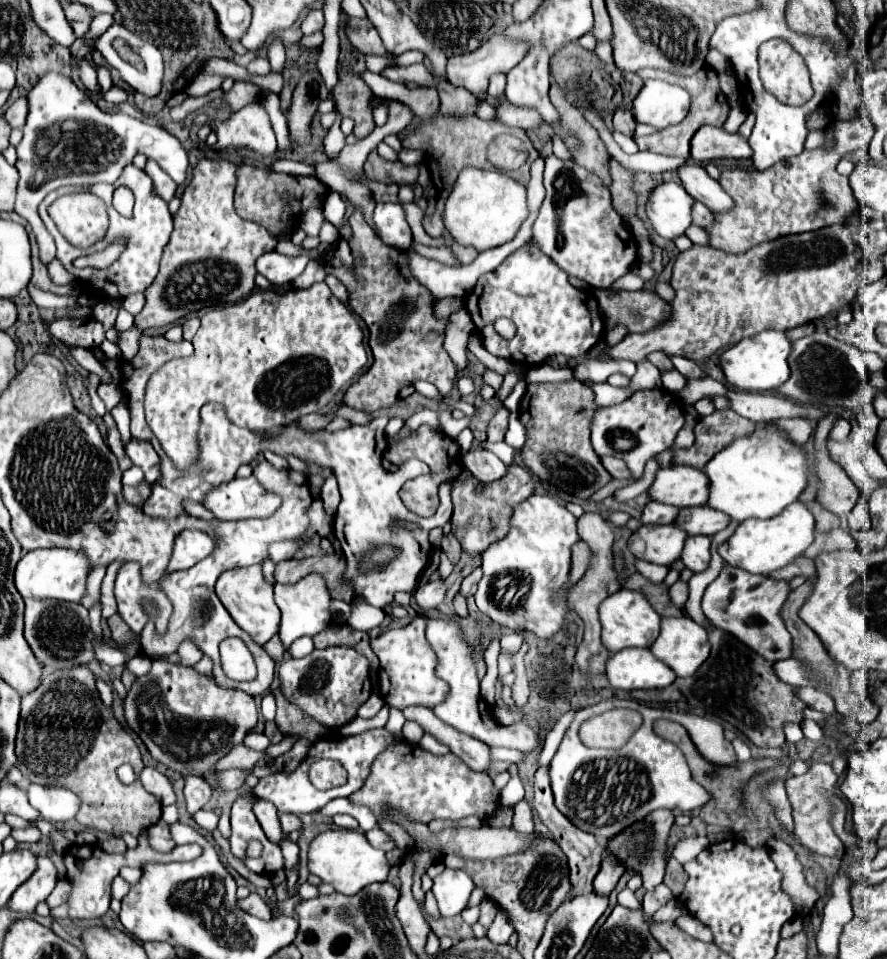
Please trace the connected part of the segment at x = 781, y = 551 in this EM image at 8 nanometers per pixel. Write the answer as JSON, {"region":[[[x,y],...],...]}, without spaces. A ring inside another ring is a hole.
{"region":[[[794,502],[774,518],[742,522],[738,530],[718,546],[718,554],[730,566],[744,568],[752,574],[768,574],[784,568],[794,558],[802,556],[802,552],[812,544],[812,540],[814,540],[814,516],[802,502]]]}

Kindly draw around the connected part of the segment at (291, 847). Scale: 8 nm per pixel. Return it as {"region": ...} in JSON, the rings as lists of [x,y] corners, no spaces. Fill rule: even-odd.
{"region":[[[284,834],[284,840],[280,842],[282,856],[284,856],[285,869],[291,869],[298,863],[298,846],[296,842],[288,840],[288,834]]]}

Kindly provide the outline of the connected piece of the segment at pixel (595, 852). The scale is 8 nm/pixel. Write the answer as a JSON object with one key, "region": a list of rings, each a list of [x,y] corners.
{"region":[[[540,766],[536,770],[536,774],[534,774],[534,802],[532,802],[532,806],[538,812],[540,820],[548,826],[554,842],[558,842],[558,846],[562,848],[562,852],[568,856],[570,882],[572,882],[570,896],[580,896],[580,894],[592,892],[592,880],[594,880],[594,876],[600,870],[604,846],[600,844],[598,838],[590,836],[588,832],[582,832],[574,824],[570,824],[570,820],[566,820],[566,816],[562,816],[562,812],[558,812],[558,808],[554,808],[554,796],[550,792],[550,776],[548,776],[548,770],[550,770],[550,766]]]}

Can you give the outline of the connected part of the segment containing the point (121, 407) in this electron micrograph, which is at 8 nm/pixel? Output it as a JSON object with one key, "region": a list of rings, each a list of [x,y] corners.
{"region":[[[116,404],[112,410],[110,410],[112,418],[116,420],[116,426],[122,434],[122,442],[126,444],[130,440],[130,412],[126,408],[126,404]]]}

